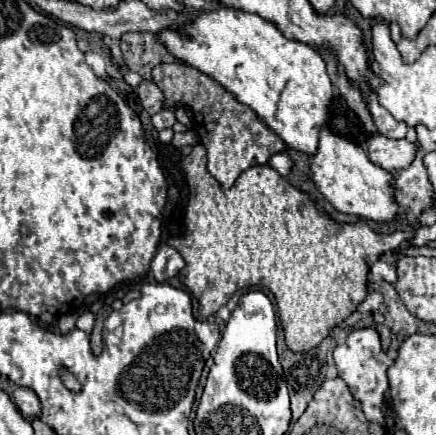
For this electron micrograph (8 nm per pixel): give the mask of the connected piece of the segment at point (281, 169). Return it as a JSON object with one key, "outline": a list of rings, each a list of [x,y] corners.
{"outline":[[[275,153],[275,155],[271,155],[269,157],[269,165],[277,171],[277,173],[281,173],[281,175],[287,175],[289,171],[291,171],[291,159],[289,159],[289,155],[287,153]]]}

